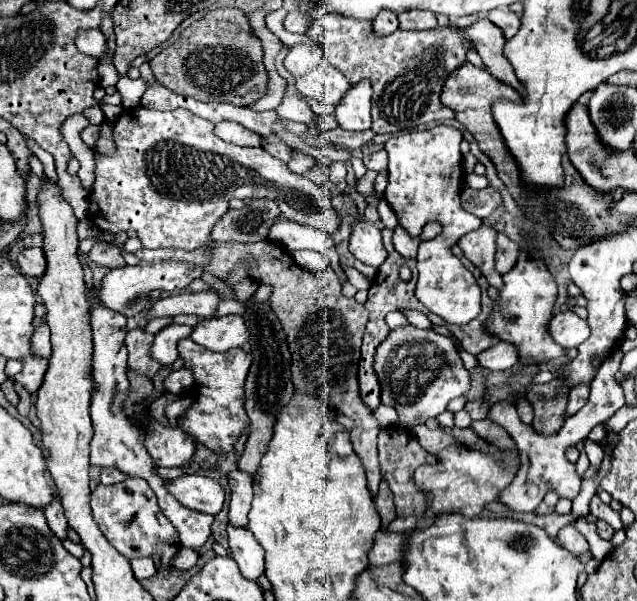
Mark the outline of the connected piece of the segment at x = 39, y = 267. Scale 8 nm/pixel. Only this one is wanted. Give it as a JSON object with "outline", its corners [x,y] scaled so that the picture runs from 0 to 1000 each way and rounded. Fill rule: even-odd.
{"outline":[[[66,411],[38,414],[28,424],[28,444],[41,461],[66,461],[72,454],[72,424]]]}

